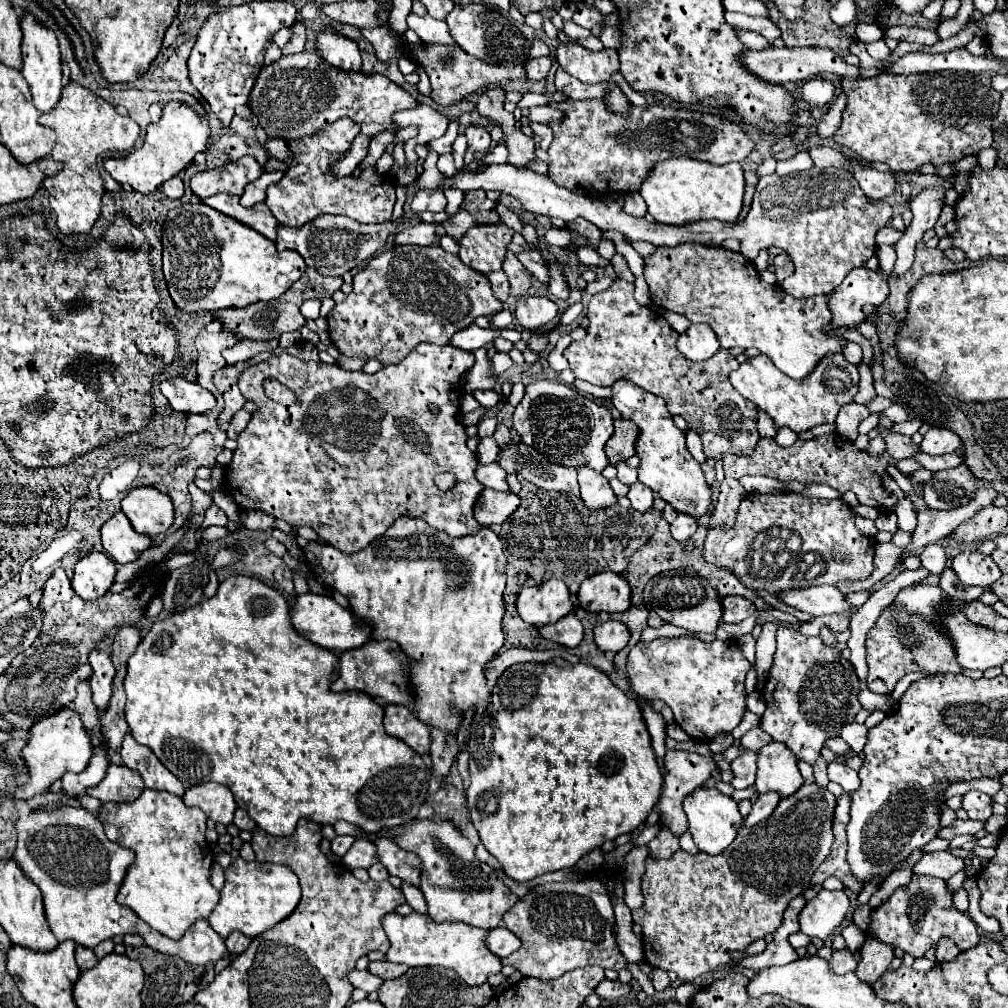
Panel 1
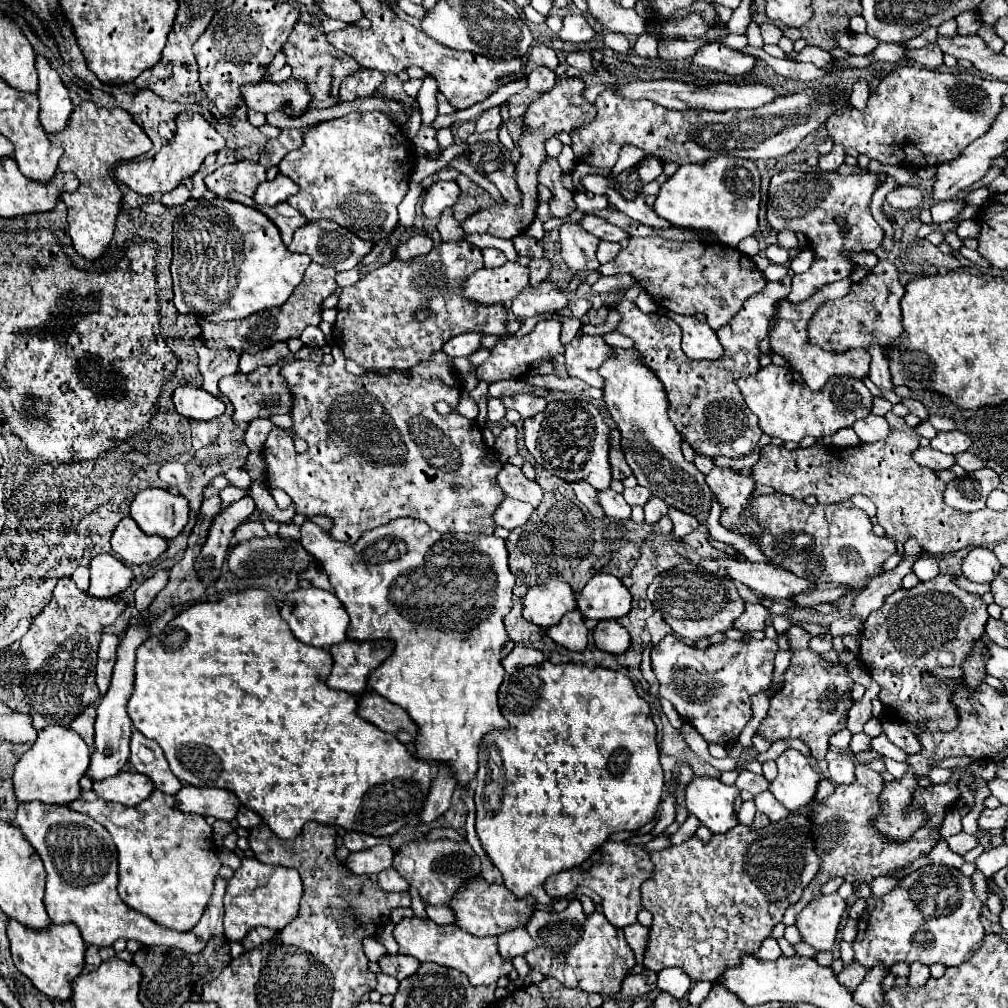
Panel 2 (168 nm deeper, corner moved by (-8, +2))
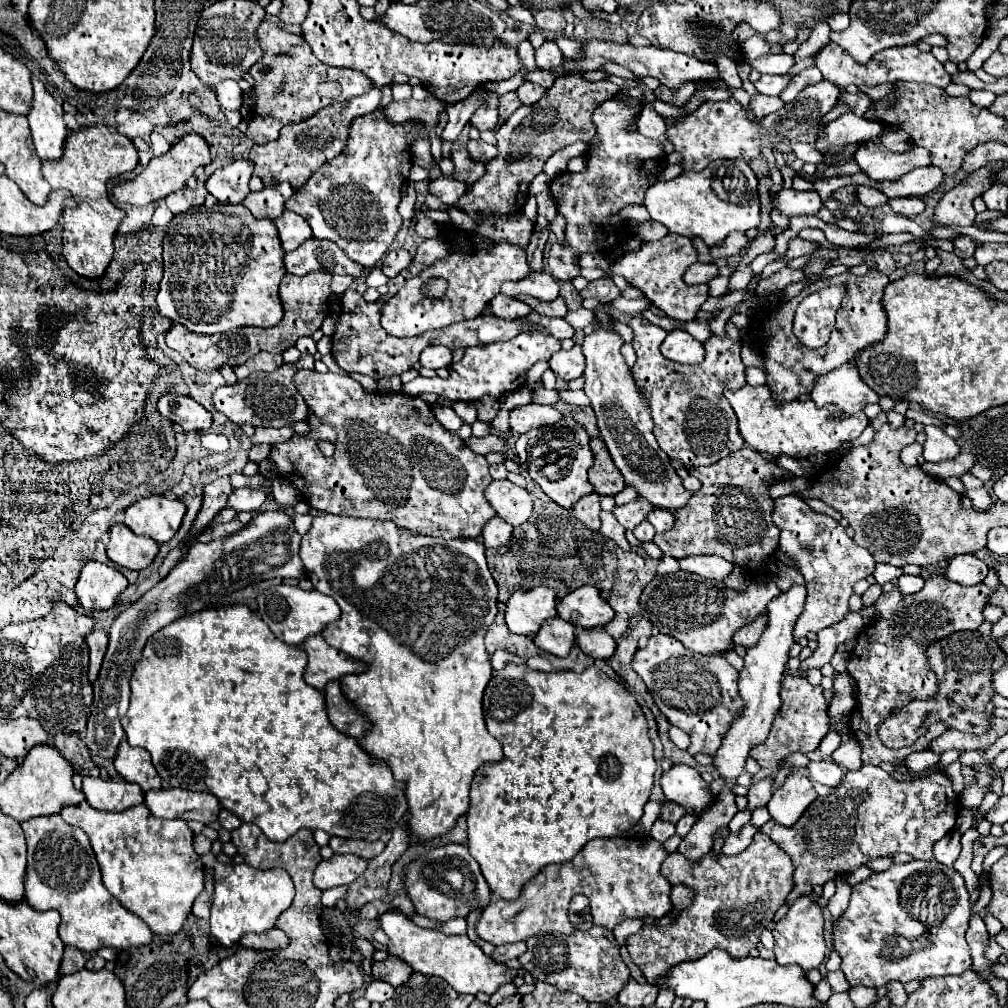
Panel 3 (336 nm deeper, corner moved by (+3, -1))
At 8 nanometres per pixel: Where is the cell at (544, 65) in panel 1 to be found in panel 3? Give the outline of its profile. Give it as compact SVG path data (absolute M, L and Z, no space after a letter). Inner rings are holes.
M523 82L523 84L517 88L517 96L519 96L519 100L521 100L525 106L535 104L543 94L545 94L545 88L541 88L539 84L533 84L533 82Z

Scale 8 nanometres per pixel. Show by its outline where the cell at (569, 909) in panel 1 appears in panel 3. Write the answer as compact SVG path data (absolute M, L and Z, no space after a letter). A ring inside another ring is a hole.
M593 926L589 930L575 930L573 934L551 932L545 936L531 936L525 942L527 952L519 956L519 962L535 980L575 992L587 1002L609 1002L629 980L629 968L621 960L619 944L613 932L605 928Z

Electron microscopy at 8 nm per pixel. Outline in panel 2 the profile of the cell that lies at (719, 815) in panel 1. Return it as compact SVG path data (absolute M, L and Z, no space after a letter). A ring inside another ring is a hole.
M700 775L686 785L684 803L712 833L726 833L738 823L736 815L742 799L736 785L724 785L720 779Z

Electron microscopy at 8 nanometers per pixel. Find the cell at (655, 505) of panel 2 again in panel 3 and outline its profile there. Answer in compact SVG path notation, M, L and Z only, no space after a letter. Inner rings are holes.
M643 520L639 526L635 526L633 534L637 536L637 540L647 542L647 540L653 540L653 536L655 536L655 528L649 524L649 520Z

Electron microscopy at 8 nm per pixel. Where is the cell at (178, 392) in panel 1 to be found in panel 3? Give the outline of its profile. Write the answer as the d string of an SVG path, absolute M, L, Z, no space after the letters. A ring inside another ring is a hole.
M165 394L157 402L157 410L163 418L171 420L173 424L179 424L185 432L207 430L211 426L211 412L207 412L191 396Z

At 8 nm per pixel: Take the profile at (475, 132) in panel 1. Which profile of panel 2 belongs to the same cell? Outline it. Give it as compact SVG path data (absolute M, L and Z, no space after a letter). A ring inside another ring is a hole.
M490 107L486 109L478 123L476 123L476 133L484 133L484 131L492 131L492 129L498 129L502 123L502 117L500 117L500 107Z

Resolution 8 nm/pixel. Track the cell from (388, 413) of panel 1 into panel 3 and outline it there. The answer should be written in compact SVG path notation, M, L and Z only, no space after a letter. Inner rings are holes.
M297 370L293 376L295 388L301 392L305 404L309 406L309 414L307 414L307 424L311 426L311 430L307 434L295 434L289 442L283 444L273 444L271 446L271 454L269 454L269 462L275 466L279 476L285 476L287 482L301 494L303 502L309 504L309 508L315 508L319 512L333 512L333 514L341 514L341 516L353 516L353 518L379 518L379 520L393 520L397 526L407 528L411 532L417 534L427 534L427 536L441 536L441 538L457 538L457 536L469 536L469 538L481 538L485 524L495 516L495 510L489 506L487 498L483 496L485 488L491 482L489 476L489 462L485 460L485 456L475 454L457 434L445 430L441 426L441 422L433 416L431 404L427 404L423 398L419 396L405 396L405 394L375 394L375 392L367 392L357 380L341 376L341 374L321 374L315 370ZM319 440L327 440L331 444L335 444L335 454L331 458L325 458L317 446Z

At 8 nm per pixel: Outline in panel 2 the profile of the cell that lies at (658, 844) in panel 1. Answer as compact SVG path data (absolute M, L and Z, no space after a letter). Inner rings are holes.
M688 815L688 819L678 827L678 831L670 837L670 843L672 845L680 845L680 843L684 843L686 839L690 839L694 833L696 833L696 829L700 827L702 823L700 821L696 821L696 817L692 817L692 815Z

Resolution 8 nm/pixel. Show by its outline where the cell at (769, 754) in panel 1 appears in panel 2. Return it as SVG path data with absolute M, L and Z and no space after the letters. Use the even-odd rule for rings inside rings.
M788 749L776 763L778 777L770 783L772 795L790 811L800 811L810 805L822 777L810 767L808 757L796 749Z

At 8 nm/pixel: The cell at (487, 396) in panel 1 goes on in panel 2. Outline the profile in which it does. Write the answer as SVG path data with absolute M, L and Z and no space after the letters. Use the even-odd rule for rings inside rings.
M516 395L516 397L502 397L506 409L516 409L522 419L528 419L540 411L544 411L546 401L542 397L534 397L534 395Z

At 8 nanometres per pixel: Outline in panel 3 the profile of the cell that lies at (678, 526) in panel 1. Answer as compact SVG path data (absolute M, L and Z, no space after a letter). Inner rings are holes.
M665 510L651 512L651 514L647 516L647 520L649 520L649 522L655 526L657 534L663 534L663 532L671 530L671 528L673 528L673 524L675 524L675 518L673 518L673 514L671 514L671 512L665 512Z

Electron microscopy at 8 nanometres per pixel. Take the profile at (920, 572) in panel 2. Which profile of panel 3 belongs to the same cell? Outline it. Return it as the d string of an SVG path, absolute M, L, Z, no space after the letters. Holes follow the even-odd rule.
M903 574L899 580L897 580L897 586L893 588L899 588L899 592L903 594L915 594L923 588L925 580L921 576L909 576L909 574Z

